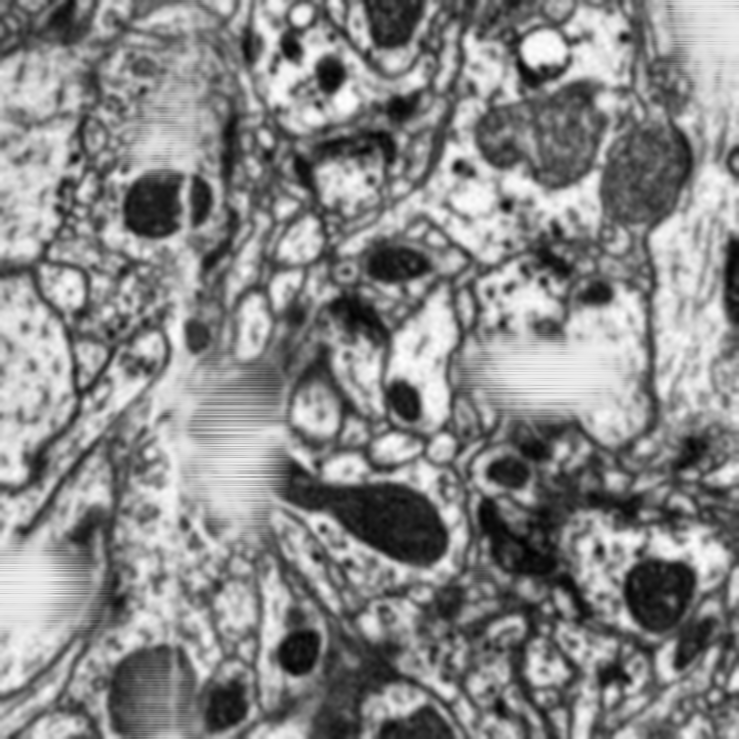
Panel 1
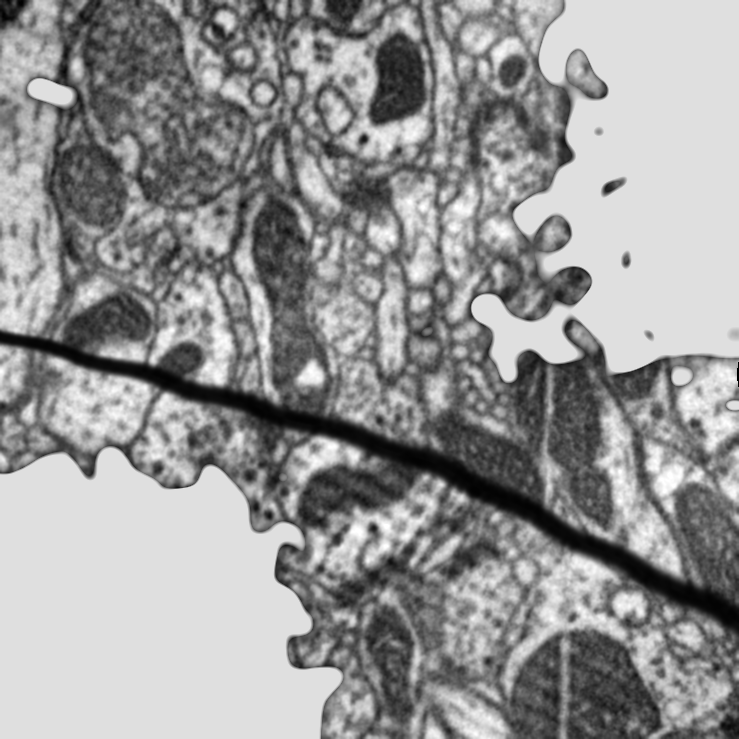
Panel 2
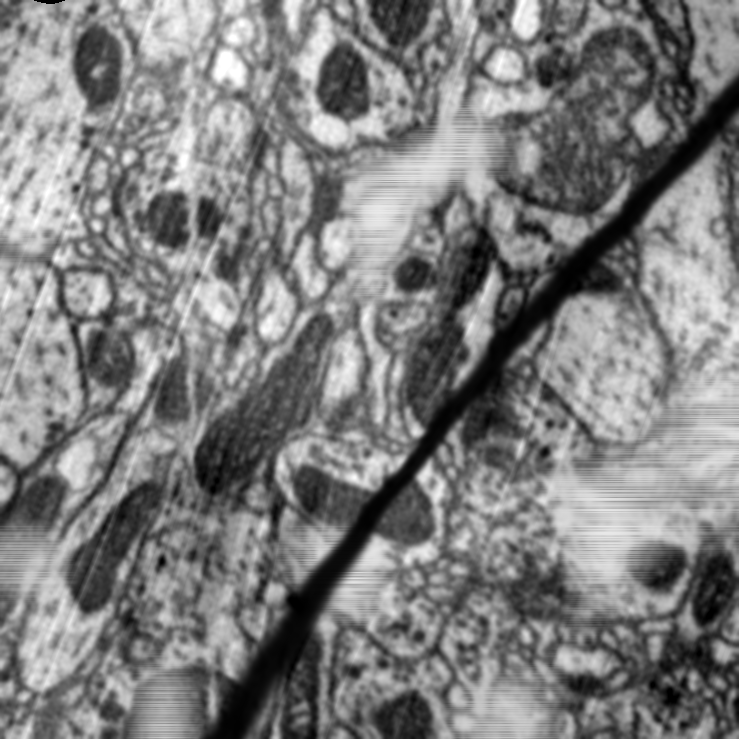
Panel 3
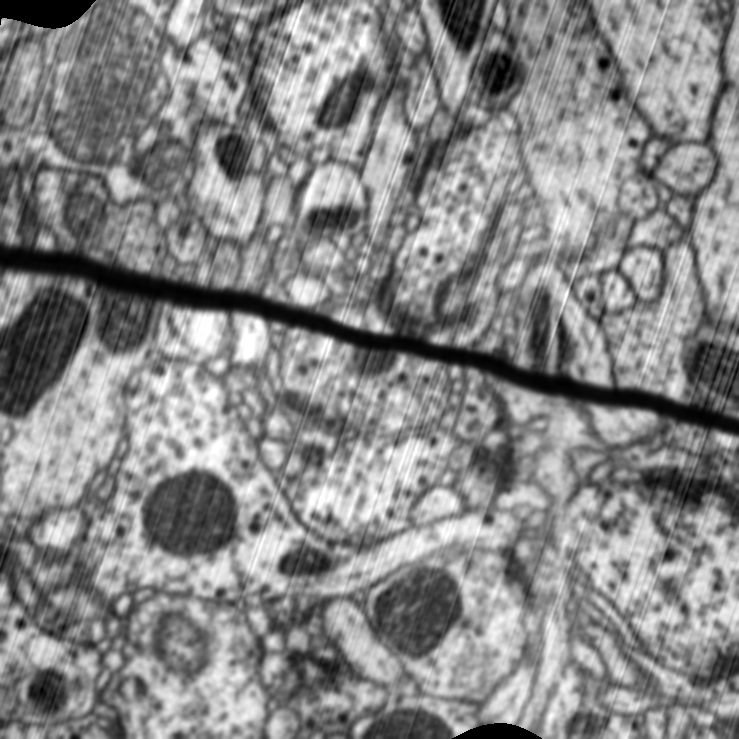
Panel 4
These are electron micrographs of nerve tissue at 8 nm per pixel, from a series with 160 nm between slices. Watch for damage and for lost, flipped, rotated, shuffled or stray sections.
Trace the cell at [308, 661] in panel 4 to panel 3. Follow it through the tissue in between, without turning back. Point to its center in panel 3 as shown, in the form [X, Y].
[397, 708]

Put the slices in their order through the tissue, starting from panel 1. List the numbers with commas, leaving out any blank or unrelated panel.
1, 3, 2, 4

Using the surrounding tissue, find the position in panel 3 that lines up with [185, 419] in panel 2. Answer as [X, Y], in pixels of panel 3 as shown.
[543, 426]

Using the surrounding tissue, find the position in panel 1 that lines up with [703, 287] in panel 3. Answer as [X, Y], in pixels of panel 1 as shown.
[719, 307]

